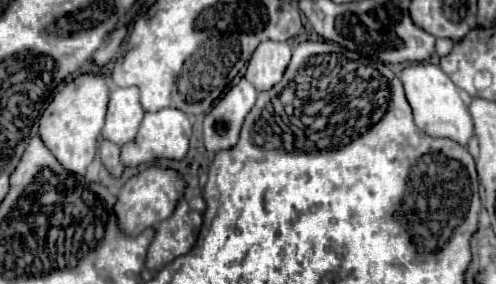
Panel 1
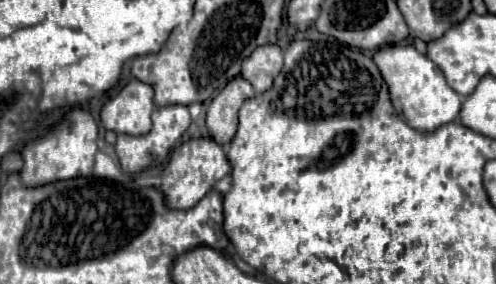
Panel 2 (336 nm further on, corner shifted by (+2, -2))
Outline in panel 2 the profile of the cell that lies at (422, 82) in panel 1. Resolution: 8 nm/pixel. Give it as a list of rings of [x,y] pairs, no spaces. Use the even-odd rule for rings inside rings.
[[[391,45],[383,47],[375,53],[373,61],[377,63],[385,83],[389,85],[391,101],[395,111],[403,121],[407,121],[413,129],[431,133],[441,125],[453,123],[459,119],[461,101],[457,93],[447,85],[443,73],[435,63],[431,63],[425,55],[421,55],[413,45]]]

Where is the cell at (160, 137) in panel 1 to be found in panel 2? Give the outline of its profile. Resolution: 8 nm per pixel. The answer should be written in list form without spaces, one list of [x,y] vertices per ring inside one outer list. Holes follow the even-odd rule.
[[[161,107],[153,111],[153,129],[147,135],[117,135],[115,151],[119,157],[119,163],[123,171],[127,173],[139,173],[147,169],[153,163],[161,163],[169,151],[175,147],[175,143],[181,139],[181,135],[187,131],[191,119],[189,119],[189,109],[187,107]]]

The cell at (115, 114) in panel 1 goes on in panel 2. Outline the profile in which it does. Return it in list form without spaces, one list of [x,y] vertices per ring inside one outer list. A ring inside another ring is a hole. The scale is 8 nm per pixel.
[[[131,79],[115,97],[101,109],[101,123],[105,129],[127,135],[145,135],[151,131],[153,91],[147,83]]]

